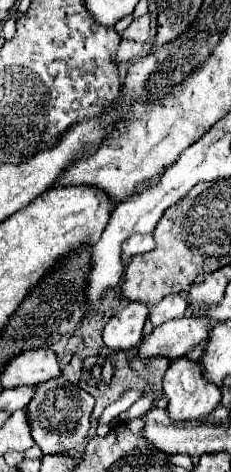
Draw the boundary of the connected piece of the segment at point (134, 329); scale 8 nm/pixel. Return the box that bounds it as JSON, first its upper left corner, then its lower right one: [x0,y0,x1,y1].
[103,303,149,351]

